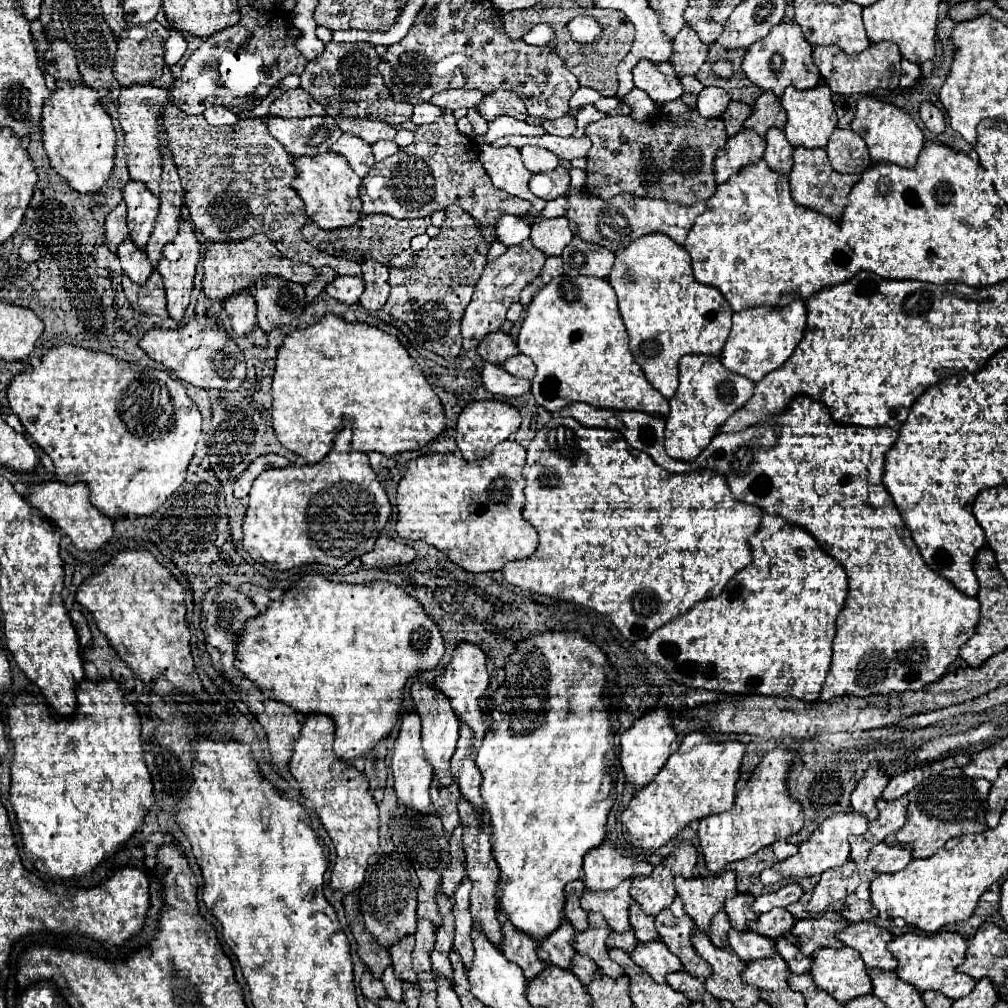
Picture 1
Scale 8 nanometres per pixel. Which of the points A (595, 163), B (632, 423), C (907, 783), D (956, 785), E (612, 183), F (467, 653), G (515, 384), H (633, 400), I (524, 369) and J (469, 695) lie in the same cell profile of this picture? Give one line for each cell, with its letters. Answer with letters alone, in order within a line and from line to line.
A E
B
C
D
F J
G
H
I

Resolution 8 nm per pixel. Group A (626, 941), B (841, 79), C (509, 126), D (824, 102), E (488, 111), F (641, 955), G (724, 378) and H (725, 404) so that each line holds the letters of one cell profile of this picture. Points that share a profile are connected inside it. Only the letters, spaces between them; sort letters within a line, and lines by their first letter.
A
B
C
D
E
F
G H

